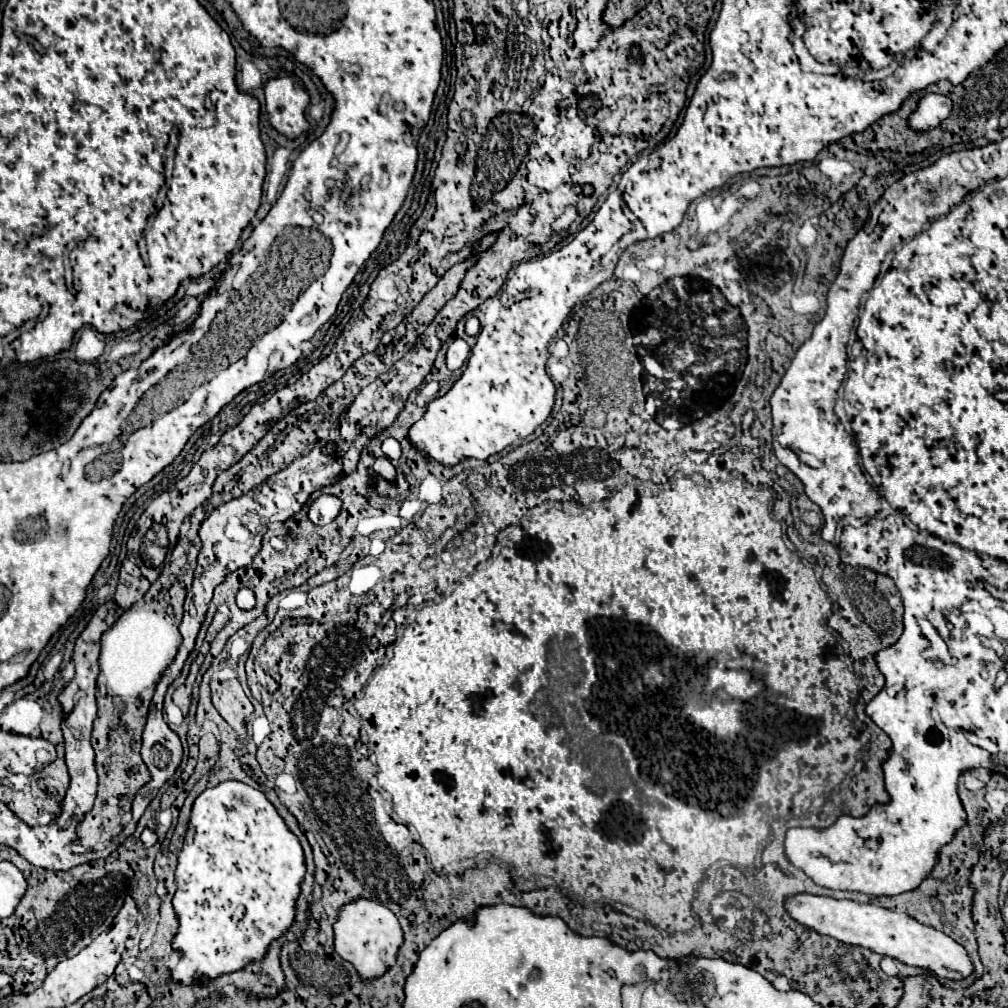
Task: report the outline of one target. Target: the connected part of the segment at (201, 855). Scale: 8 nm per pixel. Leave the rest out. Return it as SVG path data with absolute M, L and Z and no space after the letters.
M222 782L214 788L208 788L204 790L196 802L194 802L194 808L192 808L192 818L190 818L190 824L188 824L188 832L186 832L186 838L184 838L184 846L182 850L178 852L178 868L176 868L176 894L174 894L174 912L178 916L178 930L172 938L172 948L180 952L180 964L170 972L170 982L180 982L180 984L186 984L186 986L192 986L196 984L194 976L206 976L206 978L220 978L224 974L230 974L230 972L236 972L236 970L242 970L246 968L248 964L252 962L258 962L266 956L270 944L284 936L290 926L294 924L294 912L296 912L296 900L300 896L300 884L306 876L306 864L304 864L304 850L300 846L300 840L296 834L292 834L284 822L284 818L278 814L278 810L274 808L274 804L266 798L264 792L252 788L252 786L246 786L242 782Z

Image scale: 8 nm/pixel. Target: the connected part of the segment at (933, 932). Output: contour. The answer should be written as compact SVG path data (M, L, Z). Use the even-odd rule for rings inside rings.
M796 894L786 900L786 910L800 924L836 938L844 944L854 944L878 952L882 956L890 956L908 966L918 966L922 970L930 970L938 978L946 980L962 980L974 972L974 966L966 954L966 950L954 942L944 932L936 928L924 926L910 918L908 914L898 914L876 904L860 904L852 900L834 900L828 896L812 896L812 894Z

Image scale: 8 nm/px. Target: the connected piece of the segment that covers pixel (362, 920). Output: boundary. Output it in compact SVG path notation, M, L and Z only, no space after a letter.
M366 898L344 906L340 910L338 922L334 924L336 952L340 954L340 958L348 960L354 966L356 974L360 974L364 982L370 982L372 978L380 978L396 964L396 956L402 942L404 942L404 934L398 918L386 906Z

